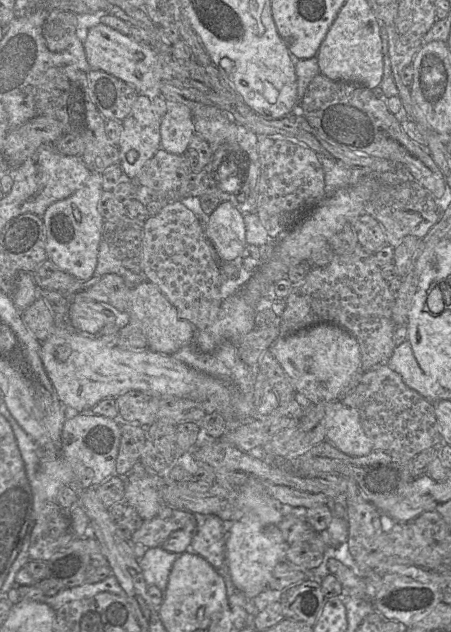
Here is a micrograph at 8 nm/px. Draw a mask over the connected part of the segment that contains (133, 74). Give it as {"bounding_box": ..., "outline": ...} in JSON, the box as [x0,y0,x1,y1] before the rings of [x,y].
{"bounding_box":[83,23,162,98],"outline":[[[102,23],[88,30],[83,44],[90,68],[105,71],[131,84],[138,94],[151,98],[160,95],[158,88],[162,82],[162,63],[160,53],[154,47],[142,45],[130,35],[125,35]]]}

